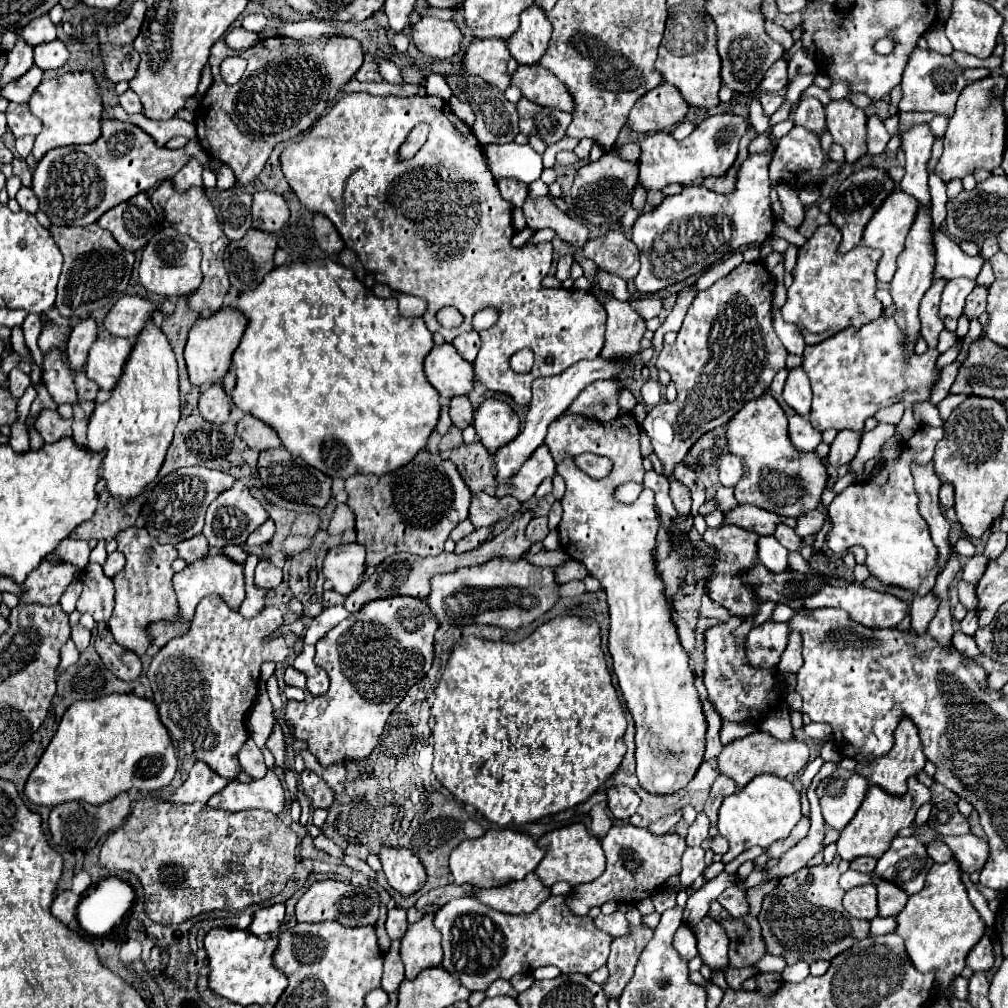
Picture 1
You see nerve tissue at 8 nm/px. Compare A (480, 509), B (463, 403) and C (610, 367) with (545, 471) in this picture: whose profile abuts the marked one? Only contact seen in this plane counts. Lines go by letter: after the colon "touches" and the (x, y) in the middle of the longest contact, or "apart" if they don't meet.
A: touches (510, 495)
B: apart
C: touches (521, 467)

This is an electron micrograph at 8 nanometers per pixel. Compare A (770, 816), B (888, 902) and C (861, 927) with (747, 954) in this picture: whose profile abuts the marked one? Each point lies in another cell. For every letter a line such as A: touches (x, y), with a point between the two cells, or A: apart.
A: apart
B: apart
C: touches (761, 935)

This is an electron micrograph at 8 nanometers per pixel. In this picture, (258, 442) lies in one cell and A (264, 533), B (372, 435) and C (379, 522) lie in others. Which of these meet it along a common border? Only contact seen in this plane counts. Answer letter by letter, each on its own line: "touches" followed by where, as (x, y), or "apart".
A: apart
B: touches (267, 424)
C: apart

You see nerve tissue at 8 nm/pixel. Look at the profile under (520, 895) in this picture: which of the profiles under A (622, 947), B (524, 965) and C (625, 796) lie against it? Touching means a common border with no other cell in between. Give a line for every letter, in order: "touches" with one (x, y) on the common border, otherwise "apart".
A: apart
B: touches (509, 913)
C: apart

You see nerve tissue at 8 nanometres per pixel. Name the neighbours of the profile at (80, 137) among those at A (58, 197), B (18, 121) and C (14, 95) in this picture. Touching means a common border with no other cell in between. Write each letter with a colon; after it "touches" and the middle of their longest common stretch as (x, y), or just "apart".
A: touches (75, 144)
B: touches (36, 117)
C: touches (34, 90)

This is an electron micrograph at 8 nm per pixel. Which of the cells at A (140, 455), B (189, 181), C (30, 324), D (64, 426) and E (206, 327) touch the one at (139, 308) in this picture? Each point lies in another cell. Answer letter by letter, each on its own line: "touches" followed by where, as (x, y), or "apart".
A: touches (144, 328)
B: apart
C: apart
D: apart
E: apart

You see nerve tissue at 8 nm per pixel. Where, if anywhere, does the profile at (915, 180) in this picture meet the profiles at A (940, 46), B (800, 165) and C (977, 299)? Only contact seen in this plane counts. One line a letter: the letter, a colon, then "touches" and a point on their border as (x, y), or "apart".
A: apart
B: apart
C: apart

